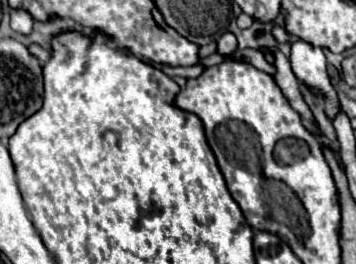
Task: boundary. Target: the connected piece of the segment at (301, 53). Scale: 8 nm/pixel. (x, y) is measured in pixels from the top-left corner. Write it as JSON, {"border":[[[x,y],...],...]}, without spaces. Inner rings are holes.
{"border":[[[296,40],[292,44],[292,56],[290,56],[292,70],[296,78],[312,88],[318,88],[324,92],[324,106],[328,118],[334,118],[340,110],[340,102],[336,96],[336,90],[330,84],[330,78],[326,74],[326,56],[324,50],[318,46],[312,46],[304,40]]]}

